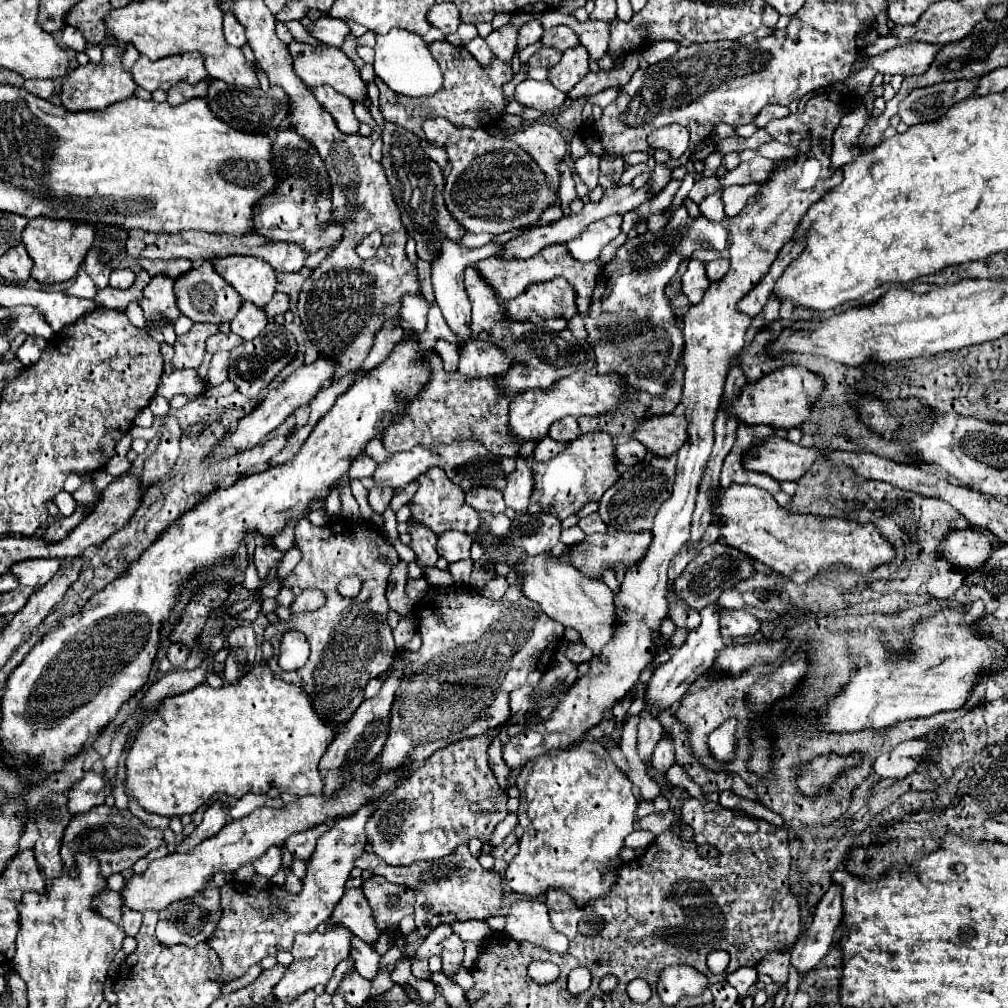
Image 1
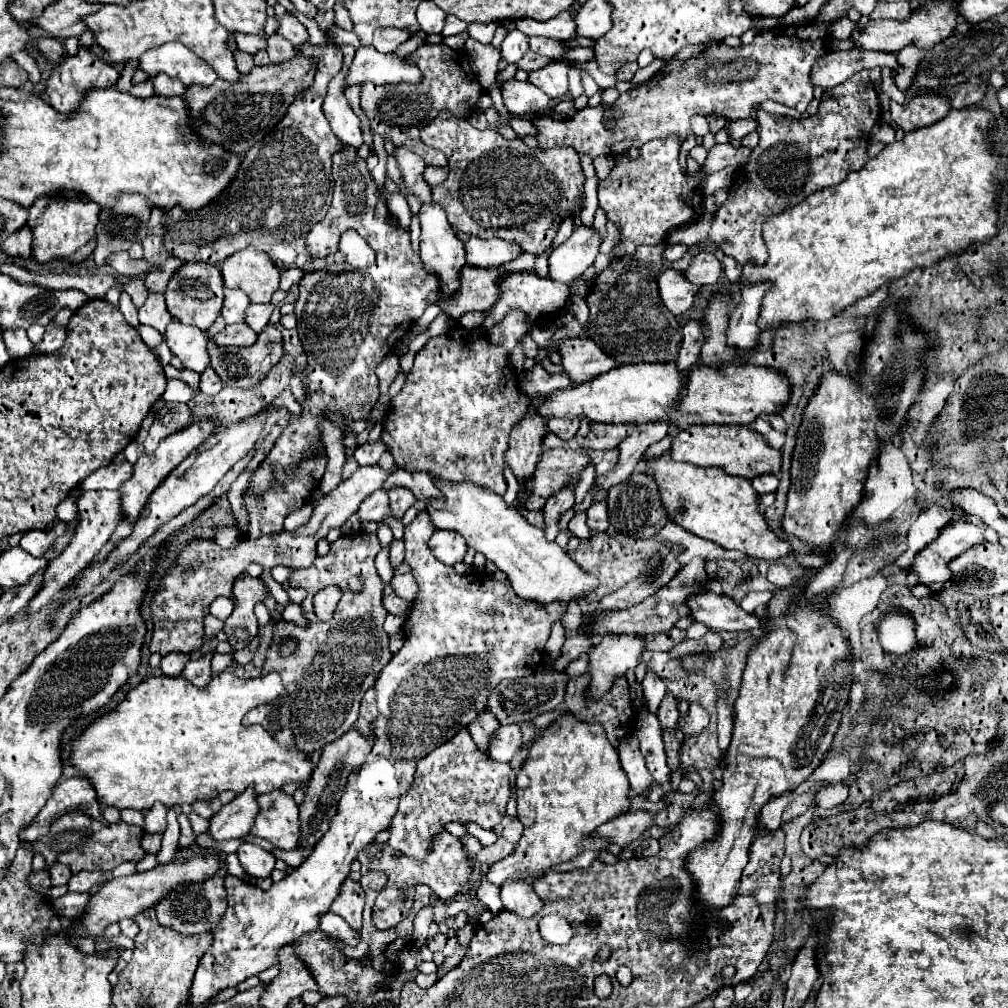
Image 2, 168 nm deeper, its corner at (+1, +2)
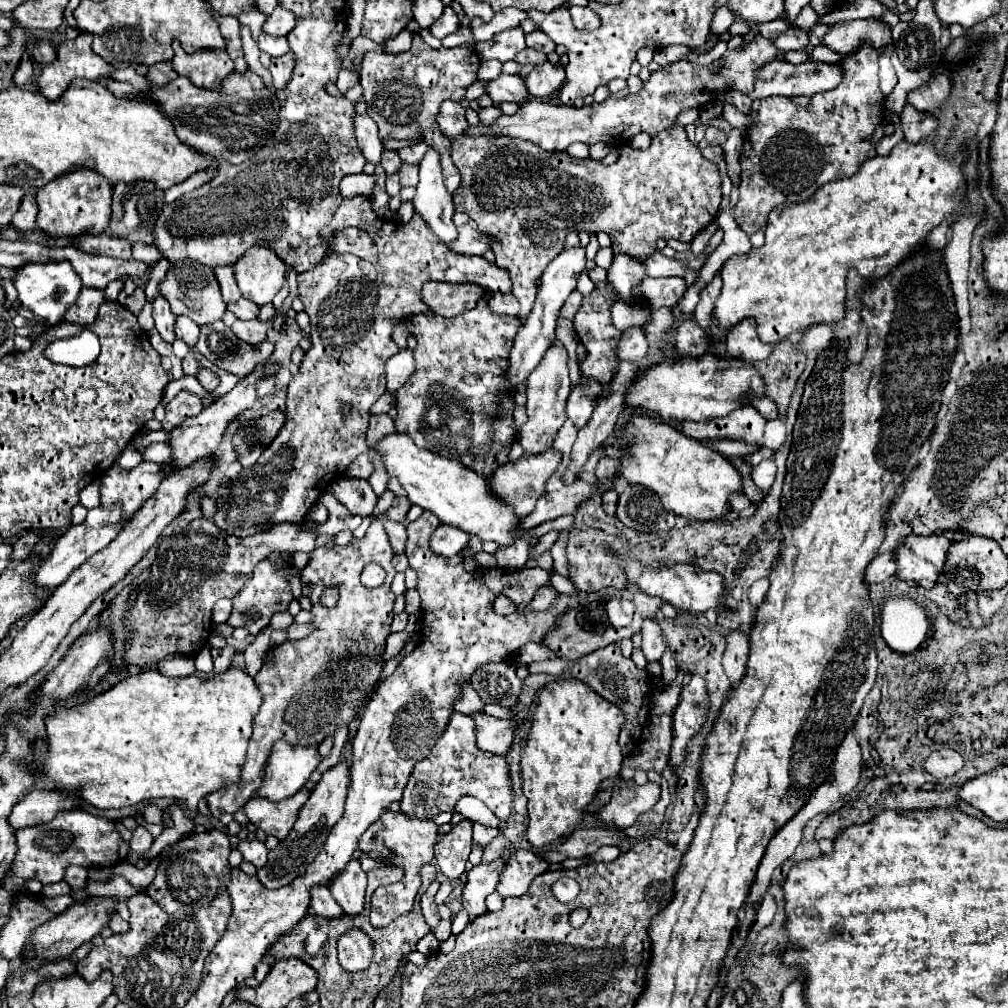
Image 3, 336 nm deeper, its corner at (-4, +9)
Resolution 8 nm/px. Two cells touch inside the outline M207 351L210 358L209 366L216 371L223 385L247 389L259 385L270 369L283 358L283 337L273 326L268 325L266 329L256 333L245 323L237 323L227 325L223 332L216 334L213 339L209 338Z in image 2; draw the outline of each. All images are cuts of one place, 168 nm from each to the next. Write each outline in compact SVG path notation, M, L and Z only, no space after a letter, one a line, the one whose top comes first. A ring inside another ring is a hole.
M237 323L236 325L227 325L223 332L216 334L213 338L216 344L236 347L250 347L256 343L259 333L251 330L245 323Z
M268 325L259 333L256 343L250 347L222 346L209 338L207 351L210 358L209 366L216 371L223 385L247 389L259 385L266 378L270 369L279 362L280 358L283 358L283 337L279 330Z

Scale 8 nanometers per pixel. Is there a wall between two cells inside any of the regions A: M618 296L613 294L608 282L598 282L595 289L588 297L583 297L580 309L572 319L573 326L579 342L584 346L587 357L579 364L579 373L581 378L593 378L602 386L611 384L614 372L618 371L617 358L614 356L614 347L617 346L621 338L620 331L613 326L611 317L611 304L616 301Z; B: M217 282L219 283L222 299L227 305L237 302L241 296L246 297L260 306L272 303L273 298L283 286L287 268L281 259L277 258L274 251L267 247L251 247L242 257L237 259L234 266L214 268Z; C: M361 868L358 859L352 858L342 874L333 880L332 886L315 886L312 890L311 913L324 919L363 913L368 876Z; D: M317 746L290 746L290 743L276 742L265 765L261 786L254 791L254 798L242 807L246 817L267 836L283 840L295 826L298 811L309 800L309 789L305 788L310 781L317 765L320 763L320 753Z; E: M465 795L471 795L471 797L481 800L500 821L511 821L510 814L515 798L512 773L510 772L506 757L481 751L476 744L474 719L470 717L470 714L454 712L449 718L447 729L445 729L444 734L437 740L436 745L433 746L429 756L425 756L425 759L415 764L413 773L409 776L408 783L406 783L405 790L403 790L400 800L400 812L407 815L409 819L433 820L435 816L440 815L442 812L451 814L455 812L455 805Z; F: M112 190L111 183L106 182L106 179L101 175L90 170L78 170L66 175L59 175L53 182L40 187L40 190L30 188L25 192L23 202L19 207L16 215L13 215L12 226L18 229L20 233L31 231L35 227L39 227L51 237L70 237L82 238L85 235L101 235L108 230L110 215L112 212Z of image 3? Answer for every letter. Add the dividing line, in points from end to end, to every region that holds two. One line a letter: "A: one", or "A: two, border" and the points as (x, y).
A: one
B: two, border (234, 266), (233, 277), (242, 295)
C: two, border (329, 888), (332, 898), (344, 913)
D: two, border (303, 787), (299, 788), (292, 795), (272, 801), (262, 797), (255, 797)
E: one
F: two, border (36, 190), (34, 196), (37, 205), (35, 217), (35, 224), (37, 226)

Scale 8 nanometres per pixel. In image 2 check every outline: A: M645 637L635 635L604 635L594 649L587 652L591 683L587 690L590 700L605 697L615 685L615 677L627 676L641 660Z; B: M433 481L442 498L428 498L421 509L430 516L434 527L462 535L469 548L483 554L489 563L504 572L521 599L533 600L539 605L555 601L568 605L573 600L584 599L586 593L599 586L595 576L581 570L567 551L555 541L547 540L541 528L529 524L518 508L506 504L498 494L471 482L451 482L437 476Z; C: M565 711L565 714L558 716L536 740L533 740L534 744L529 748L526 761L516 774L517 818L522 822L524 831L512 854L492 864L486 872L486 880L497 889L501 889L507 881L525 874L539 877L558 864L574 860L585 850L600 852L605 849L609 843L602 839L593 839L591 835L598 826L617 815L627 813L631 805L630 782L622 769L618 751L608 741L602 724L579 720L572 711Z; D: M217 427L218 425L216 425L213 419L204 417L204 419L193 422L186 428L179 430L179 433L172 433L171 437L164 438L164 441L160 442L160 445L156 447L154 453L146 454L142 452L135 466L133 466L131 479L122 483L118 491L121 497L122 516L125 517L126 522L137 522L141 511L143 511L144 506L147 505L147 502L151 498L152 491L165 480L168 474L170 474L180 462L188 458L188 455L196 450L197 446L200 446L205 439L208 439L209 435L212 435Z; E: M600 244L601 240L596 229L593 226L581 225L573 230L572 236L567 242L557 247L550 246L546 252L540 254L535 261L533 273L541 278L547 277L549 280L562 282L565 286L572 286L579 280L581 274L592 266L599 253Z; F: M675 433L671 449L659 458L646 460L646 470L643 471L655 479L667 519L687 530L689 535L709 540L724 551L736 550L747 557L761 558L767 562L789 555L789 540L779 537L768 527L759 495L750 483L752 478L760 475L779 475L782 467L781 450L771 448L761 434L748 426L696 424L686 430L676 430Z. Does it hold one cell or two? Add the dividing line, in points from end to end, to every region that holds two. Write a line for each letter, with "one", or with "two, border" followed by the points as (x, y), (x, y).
A: one
B: one
C: one
D: one
E: two, border (554, 247), (547, 260), (547, 277)
F: two, border (670, 449), (675, 460), (704, 466), (718, 465), (732, 475), (749, 480)

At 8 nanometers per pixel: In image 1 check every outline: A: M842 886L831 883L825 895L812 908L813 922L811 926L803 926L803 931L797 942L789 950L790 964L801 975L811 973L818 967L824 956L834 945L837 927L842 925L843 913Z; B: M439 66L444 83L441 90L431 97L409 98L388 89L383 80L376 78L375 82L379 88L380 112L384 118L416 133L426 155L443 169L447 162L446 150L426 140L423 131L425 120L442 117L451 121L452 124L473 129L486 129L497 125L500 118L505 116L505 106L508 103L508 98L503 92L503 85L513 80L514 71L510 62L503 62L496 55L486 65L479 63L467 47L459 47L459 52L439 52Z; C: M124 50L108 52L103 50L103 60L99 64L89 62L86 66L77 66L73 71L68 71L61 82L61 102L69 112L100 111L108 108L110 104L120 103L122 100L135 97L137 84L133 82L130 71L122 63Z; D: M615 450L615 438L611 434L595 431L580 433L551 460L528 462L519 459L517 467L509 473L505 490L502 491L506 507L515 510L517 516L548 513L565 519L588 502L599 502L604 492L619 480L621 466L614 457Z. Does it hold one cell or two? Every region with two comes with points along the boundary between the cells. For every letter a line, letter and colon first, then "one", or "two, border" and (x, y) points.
A: one
B: one
C: one
D: two, border (529, 462), (528, 466), (533, 482), (527, 506), (528, 512)

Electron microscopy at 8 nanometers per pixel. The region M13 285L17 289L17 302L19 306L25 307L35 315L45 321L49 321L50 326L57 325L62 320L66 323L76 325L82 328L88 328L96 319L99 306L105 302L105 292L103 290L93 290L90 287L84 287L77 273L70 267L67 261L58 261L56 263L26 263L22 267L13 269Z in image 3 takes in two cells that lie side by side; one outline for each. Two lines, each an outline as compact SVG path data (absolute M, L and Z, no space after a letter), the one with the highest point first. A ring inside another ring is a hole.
M67 261L56 263L26 263L22 267L13 269L13 285L17 289L17 302L19 306L25 307L35 315L45 321L49 321L50 326L57 325L65 316L66 308L73 304L79 296L83 283L78 278L77 273L70 267Z
M83 286L77 299L74 300L73 304L70 304L70 307L66 308L62 320L81 329L88 328L96 319L99 306L105 302L105 298L103 290L93 290Z

